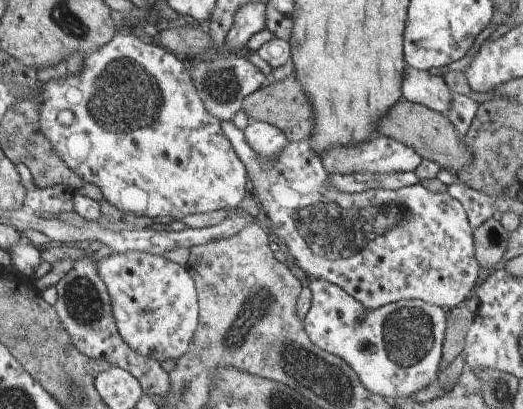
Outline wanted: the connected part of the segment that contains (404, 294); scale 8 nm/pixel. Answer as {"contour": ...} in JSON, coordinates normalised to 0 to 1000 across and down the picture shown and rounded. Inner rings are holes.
{"contour":[[[442,293],[424,298],[426,325],[434,330],[434,340],[447,352],[449,367],[455,372],[457,384],[465,389],[465,396],[476,413],[476,430],[486,447],[486,477],[495,501],[512,528],[516,545],[522,550],[524,570],[528,577],[549,599],[551,614],[558,621],[568,645],[581,660],[591,682],[621,682],[631,692],[648,697],[654,707],[660,707],[663,716],[675,721],[679,731],[690,736],[698,746],[700,756],[717,758],[734,751],[736,746],[757,741],[767,733],[790,733],[801,731],[816,736],[826,746],[847,751],[855,758],[862,758],[878,746],[887,743],[897,716],[910,709],[908,692],[912,692],[912,677],[916,677],[916,655],[920,648],[910,628],[906,557],[901,553],[891,509],[878,494],[878,487],[870,487],[866,477],[857,469],[832,472],[813,462],[809,452],[790,452],[788,457],[771,457],[759,465],[732,465],[730,460],[704,465],[698,469],[685,469],[679,474],[656,472],[641,462],[641,452],[633,452],[633,438],[629,438],[631,423],[623,418],[620,401],[616,399],[616,384],[610,384],[591,342],[583,340],[572,347],[554,347],[551,359],[541,364],[541,374],[530,384],[530,389],[511,389],[511,384],[495,384],[484,364],[480,364],[476,350],[470,345],[467,320],[453,315]]]}

